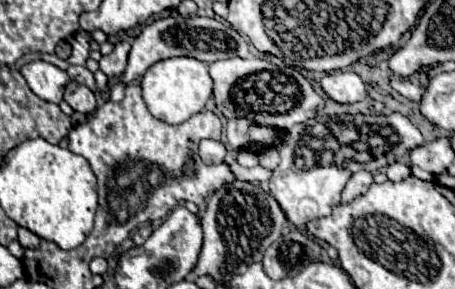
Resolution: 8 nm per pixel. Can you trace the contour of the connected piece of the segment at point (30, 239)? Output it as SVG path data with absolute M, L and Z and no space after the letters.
M19 228L19 242L21 242L23 248L39 248L41 238L27 228Z

